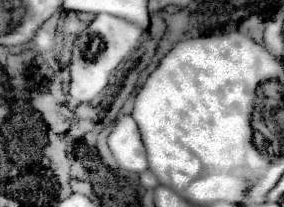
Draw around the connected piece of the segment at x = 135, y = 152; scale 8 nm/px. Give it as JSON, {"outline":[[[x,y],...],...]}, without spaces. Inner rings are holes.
{"outline":[[[122,115],[116,121],[108,137],[108,145],[122,169],[134,171],[134,173],[142,173],[148,169],[146,149],[144,149],[138,125],[132,119],[132,115]]]}

